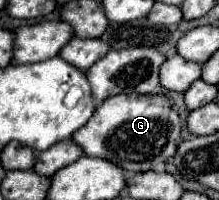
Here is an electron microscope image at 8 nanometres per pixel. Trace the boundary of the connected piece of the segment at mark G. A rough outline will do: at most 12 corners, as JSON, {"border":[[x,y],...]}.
{"border":[[166,97],[102,101],[72,141],[128,173],[176,153]]}

